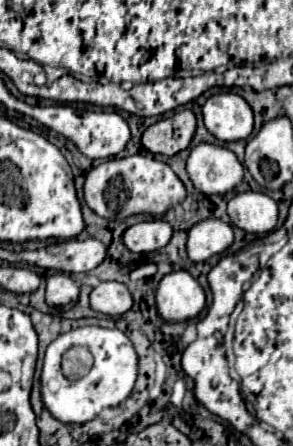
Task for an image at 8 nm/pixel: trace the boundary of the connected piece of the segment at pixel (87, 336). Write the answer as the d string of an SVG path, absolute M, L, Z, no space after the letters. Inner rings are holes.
M78 327L68 333L62 333L46 349L42 369L42 401L56 419L64 423L86 423L94 419L102 409L118 407L122 401L126 401L126 397L132 393L136 377L138 377L138 355L124 331L104 327ZM72 345L86 345L94 355L92 369L78 381L66 379L60 369L60 359L64 351Z

